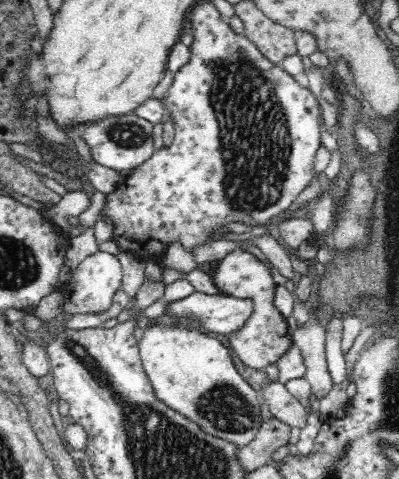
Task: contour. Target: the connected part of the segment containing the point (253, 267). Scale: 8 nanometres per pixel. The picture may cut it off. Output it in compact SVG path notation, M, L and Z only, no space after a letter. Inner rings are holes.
M240 247L228 253L218 262L220 265L214 271L212 279L220 293L242 300L254 300L253 317L240 331L227 336L233 355L242 359L246 365L256 369L276 364L292 345L293 337L288 331L286 318L278 314L278 310L274 310L274 293L277 285L273 281L270 267L252 253L241 250Z

